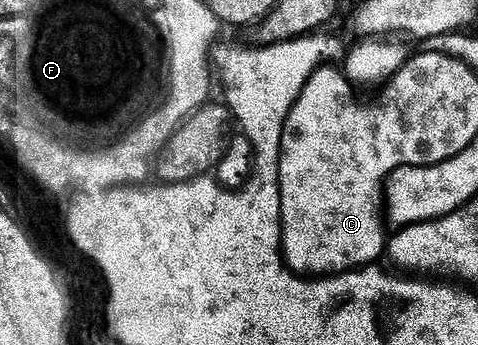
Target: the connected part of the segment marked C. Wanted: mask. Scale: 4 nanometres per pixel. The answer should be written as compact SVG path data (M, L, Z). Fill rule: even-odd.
M322 65L314 72L308 80L306 87L300 93L299 99L296 100L294 107L290 111L290 115L283 125L282 150L279 157L279 189L282 198L282 243L281 252L285 258L287 268L298 271L336 271L342 267L354 269L353 263L360 263L364 267L377 264L378 258L383 258L387 248L388 232L382 228L382 219L384 223L384 184L390 178L390 174L397 167L426 167L426 159L430 159L430 155L426 155L426 151L422 151L422 147L410 147L410 143L406 143L406 139L410 139L410 135L402 135L402 131L406 131L406 127L402 127L402 119L398 119L398 115L390 115L390 107L386 107L386 111L378 111L378 131L374 131L374 127L370 127L370 131L366 131L366 115L370 115L371 107L366 103L357 103L354 100L355 88L347 79L341 70L338 71L333 65ZM382 115L390 115L390 123L386 123L386 119L382 119Z

